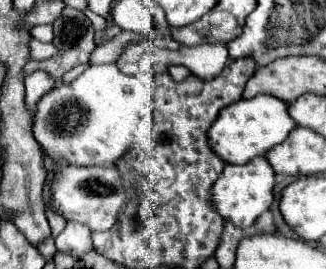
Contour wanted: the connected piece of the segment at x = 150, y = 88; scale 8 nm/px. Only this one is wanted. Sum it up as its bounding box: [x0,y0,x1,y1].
[31,64,155,166]

